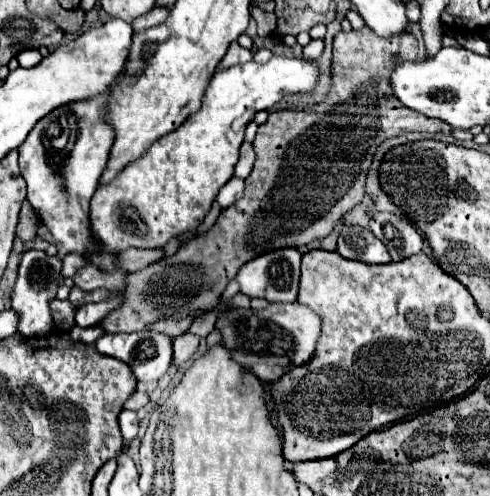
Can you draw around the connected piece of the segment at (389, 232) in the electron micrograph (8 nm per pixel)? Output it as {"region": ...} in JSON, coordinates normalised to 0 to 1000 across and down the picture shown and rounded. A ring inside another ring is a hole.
{"region":[[[773,427],[757,440],[753,456],[761,472],[786,492],[798,528],[818,528],[822,520],[863,508],[863,480],[831,440]]]}

